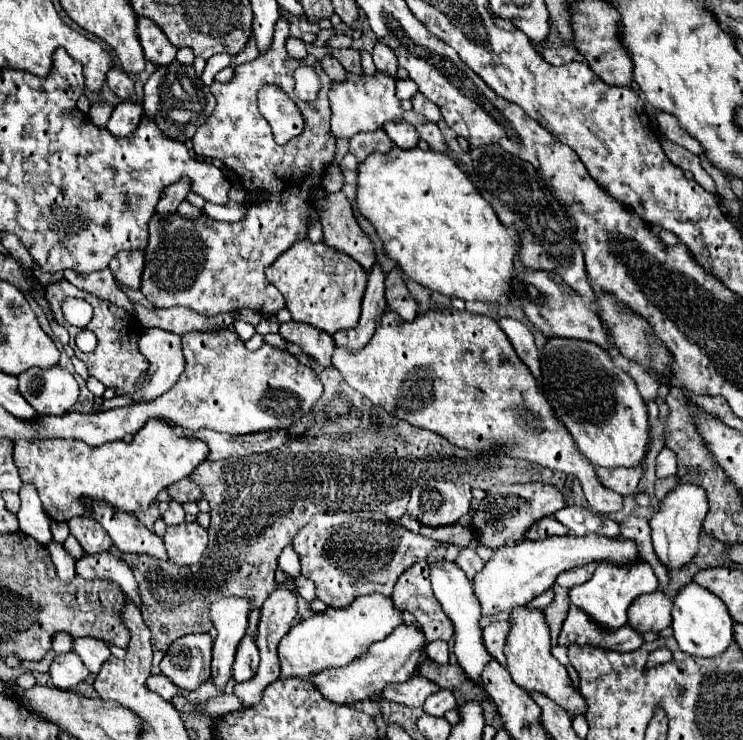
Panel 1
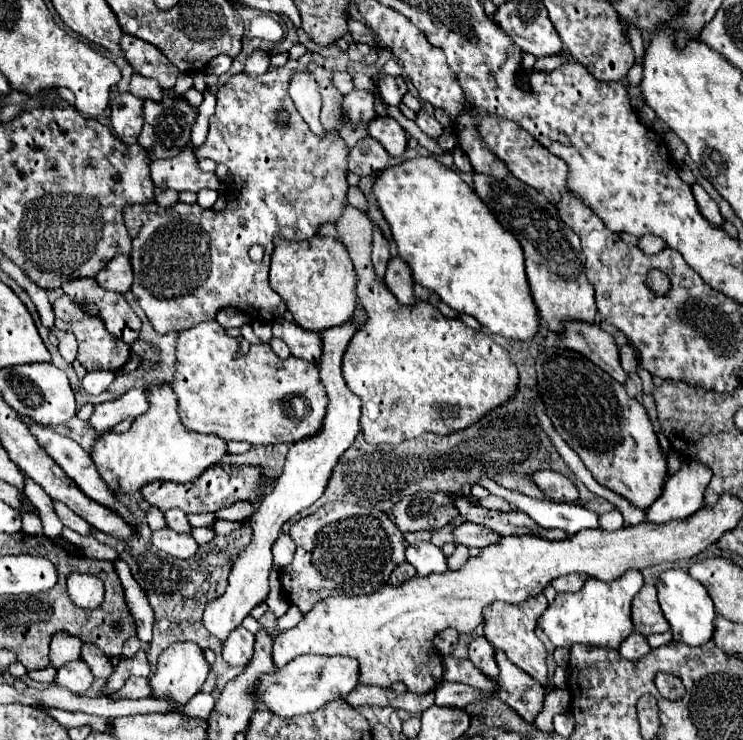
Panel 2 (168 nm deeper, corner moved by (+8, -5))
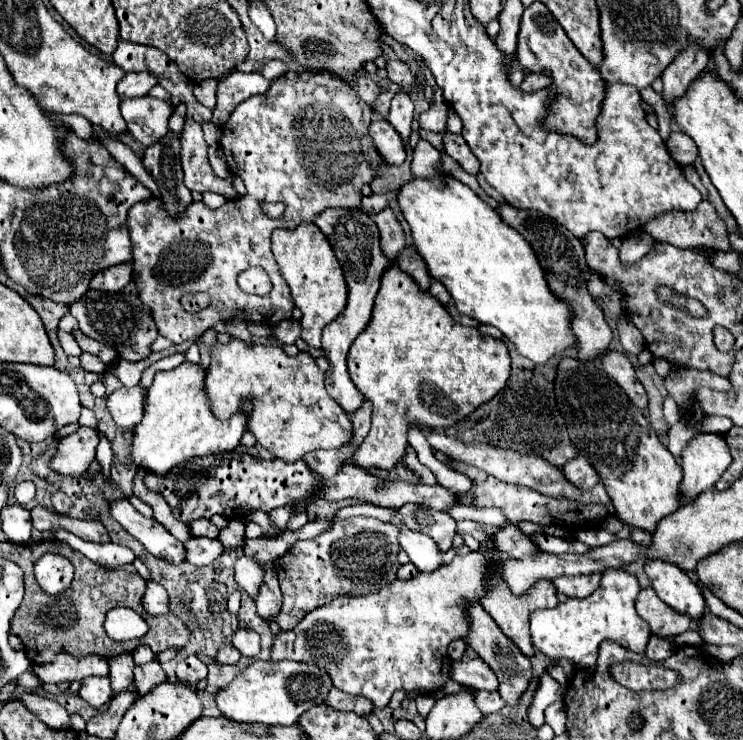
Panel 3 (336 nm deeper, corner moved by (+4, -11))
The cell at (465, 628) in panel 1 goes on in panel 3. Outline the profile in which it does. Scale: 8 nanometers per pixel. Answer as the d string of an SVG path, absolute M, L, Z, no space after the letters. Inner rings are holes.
M400 526L398 542L400 542L400 548L410 556L410 562L420 572L432 572L440 566L440 550L436 548L430 536L424 536L420 532L412 532L410 528Z

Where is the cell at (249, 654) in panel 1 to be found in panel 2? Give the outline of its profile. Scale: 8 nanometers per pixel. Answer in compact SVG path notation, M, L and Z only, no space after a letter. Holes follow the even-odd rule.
M238 626L224 642L224 660L228 666L246 666L252 660L254 634Z

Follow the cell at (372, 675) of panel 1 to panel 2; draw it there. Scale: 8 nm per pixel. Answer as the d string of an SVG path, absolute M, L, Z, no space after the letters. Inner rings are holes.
M298 656L288 666L278 668L274 674L266 674L260 678L256 686L256 698L260 708L268 708L282 718L312 714L324 708L328 702L346 698L352 690L356 690L360 678L360 664L346 656Z

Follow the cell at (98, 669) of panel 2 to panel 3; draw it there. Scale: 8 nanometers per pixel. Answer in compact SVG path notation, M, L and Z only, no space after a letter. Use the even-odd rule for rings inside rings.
M122 654L122 656L110 658L110 680L112 680L112 688L116 692L126 690L132 684L132 676L134 676L132 654Z

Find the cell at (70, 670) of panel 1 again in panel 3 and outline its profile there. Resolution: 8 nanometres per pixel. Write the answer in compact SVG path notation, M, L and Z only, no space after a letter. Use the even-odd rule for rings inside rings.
M88 676L82 680L82 688L78 692L90 706L102 708L112 696L114 690L110 686L108 676Z

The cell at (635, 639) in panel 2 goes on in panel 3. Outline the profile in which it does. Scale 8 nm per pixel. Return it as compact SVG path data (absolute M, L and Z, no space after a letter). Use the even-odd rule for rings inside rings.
M650 636L650 642L646 646L646 656L650 660L656 660L656 662L662 662L666 660L668 656L672 656L674 652L674 644L670 640L664 640L660 636Z

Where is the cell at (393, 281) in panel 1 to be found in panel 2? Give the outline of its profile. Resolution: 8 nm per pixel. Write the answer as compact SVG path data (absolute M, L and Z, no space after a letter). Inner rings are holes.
M398 256L388 262L384 284L388 286L388 290L396 296L396 300L402 306L412 306L416 302L416 298L412 294L412 286L414 286L412 274L410 274L408 266L404 264L404 260L400 260Z

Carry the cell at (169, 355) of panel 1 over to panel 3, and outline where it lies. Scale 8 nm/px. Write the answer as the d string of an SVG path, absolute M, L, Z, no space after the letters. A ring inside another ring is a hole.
M80 426L76 432L68 434L58 442L56 454L50 460L50 468L56 474L64 476L82 476L86 474L90 462L96 456L98 432L94 428Z

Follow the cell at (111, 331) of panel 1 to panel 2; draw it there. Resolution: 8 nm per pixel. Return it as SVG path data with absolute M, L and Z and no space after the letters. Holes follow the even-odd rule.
M62 294L52 304L52 308L54 308L54 316L56 316L54 326L58 330L72 330L74 332L74 336L78 340L78 356L76 358L78 358L78 362L88 372L92 372L92 370L110 370L110 372L116 372L116 370L120 370L128 362L128 358L130 358L130 346L124 344L124 342L120 342L118 338L114 338L106 330L102 318L96 318L96 316L88 314L88 310L84 310L84 306L72 302L66 294Z

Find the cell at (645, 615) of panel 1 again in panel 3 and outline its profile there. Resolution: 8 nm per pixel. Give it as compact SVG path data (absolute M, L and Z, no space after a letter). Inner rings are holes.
M644 588L638 598L636 598L636 612L640 618L644 618L652 634L664 636L664 638L674 638L690 628L692 622L688 622L686 616L680 616L680 612L672 612L668 604L660 602L654 588Z

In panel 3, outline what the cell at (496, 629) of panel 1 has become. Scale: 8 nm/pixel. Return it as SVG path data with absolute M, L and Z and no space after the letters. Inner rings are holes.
M480 658L454 662L450 678L462 686L472 686L476 690L498 690L498 680L494 672Z

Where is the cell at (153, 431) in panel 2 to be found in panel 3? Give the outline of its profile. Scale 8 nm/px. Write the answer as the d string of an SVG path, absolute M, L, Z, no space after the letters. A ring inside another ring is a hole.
M182 362L180 366L168 372L156 372L154 384L148 390L144 418L134 428L132 438L132 462L152 470L156 474L166 474L174 466L182 464L192 456L216 454L222 450L234 450L240 444L240 438L246 430L248 412L252 402L244 400L240 412L230 416L226 422L212 416L208 394L204 390L206 368L192 362Z

